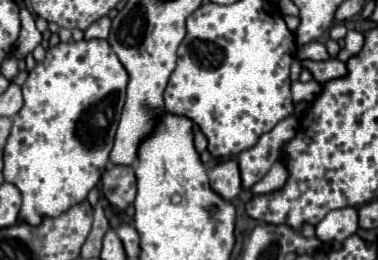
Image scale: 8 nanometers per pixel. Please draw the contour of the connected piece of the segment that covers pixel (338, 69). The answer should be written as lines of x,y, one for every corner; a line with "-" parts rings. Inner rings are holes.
303,59
301,61
303,69
307,69
315,81
323,83
327,79
335,79
335,77
343,77
347,73
346,65
338,59
329,59
327,61
309,61

